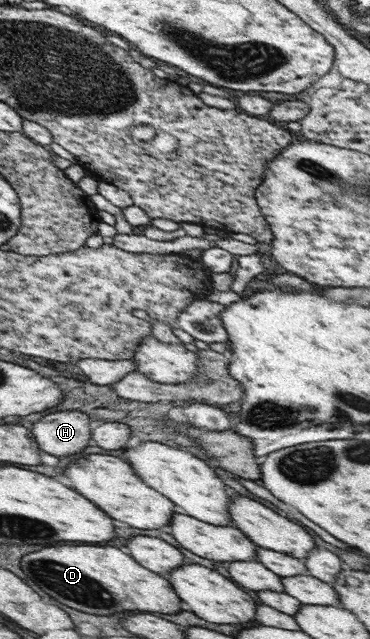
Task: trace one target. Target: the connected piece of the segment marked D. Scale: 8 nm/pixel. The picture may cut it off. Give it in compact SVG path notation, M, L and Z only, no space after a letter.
M50 546L23 556L21 569L46 594L80 612L110 616L130 610L162 614L176 614L180 610L180 598L168 580L146 570L114 546Z

